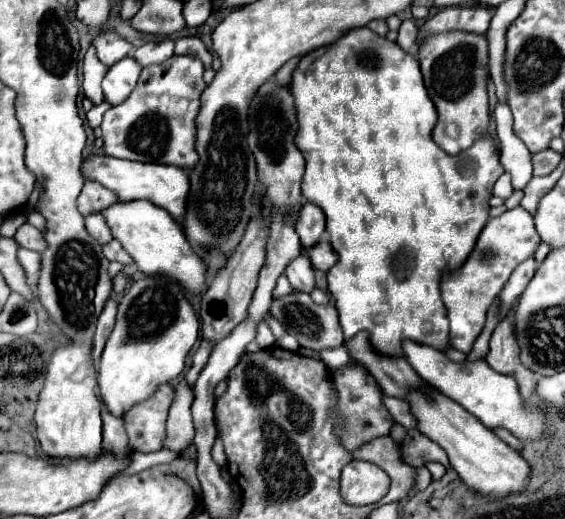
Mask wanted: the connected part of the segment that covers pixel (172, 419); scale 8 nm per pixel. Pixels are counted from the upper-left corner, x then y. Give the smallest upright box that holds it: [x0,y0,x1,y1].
[163,381,195,453]

